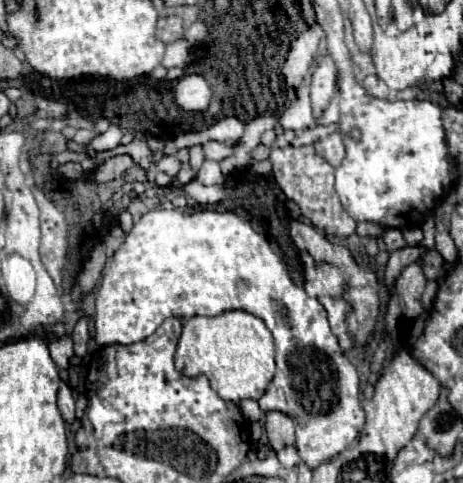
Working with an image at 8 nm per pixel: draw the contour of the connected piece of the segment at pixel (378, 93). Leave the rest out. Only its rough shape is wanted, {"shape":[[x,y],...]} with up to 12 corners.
{"shape":[[367,76],[363,80],[371,96],[381,98],[389,96],[387,84],[377,76]]}

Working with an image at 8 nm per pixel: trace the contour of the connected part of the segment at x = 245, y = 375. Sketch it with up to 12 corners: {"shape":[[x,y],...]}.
{"shape":[[229,310],[183,322],[175,366],[229,402],[275,374],[261,318]]}

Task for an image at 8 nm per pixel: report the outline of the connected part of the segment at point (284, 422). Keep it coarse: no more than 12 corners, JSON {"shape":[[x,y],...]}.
{"shape":[[267,412],[265,430],[273,450],[295,442],[295,420]]}

